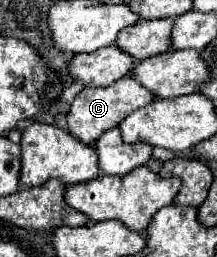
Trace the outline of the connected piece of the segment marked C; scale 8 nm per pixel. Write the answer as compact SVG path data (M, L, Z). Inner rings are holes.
M124 76L106 88L84 88L76 96L76 100L72 102L72 106L66 114L68 132L84 144L94 144L100 138L100 134L104 134L110 128L116 128L130 112L150 104L152 100L154 100L154 96L142 84L138 84L132 76Z

